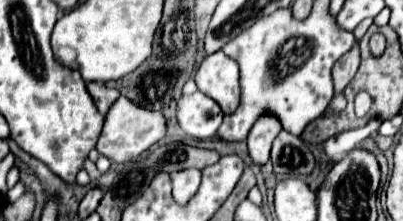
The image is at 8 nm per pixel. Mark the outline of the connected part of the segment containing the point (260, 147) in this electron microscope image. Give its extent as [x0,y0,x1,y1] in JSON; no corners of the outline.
[248,113,282,165]

